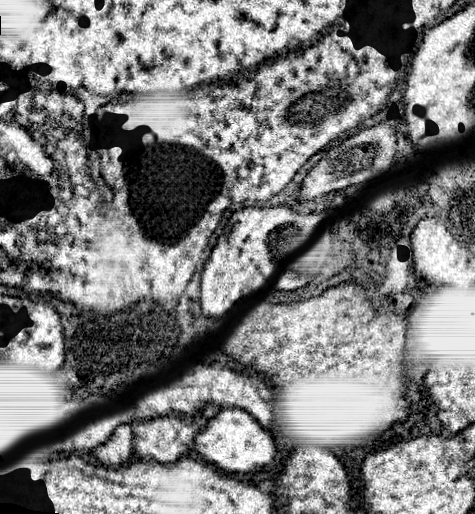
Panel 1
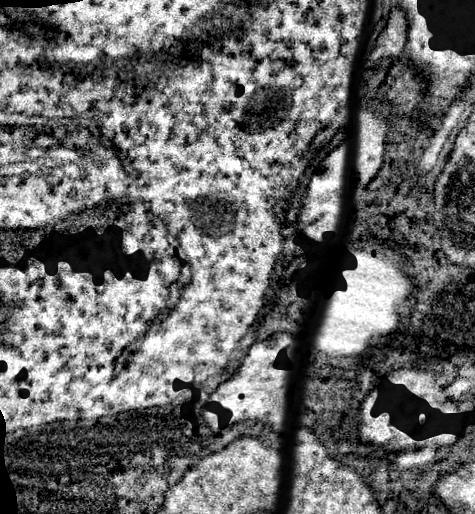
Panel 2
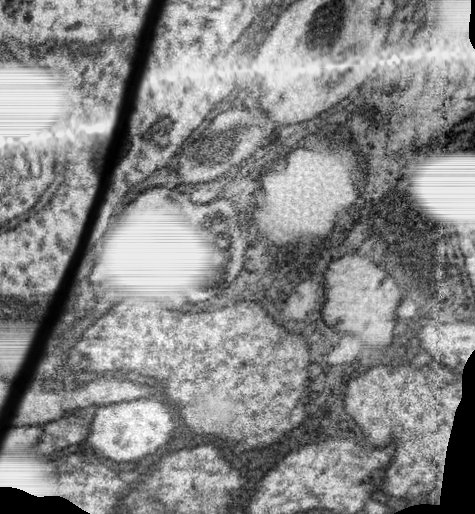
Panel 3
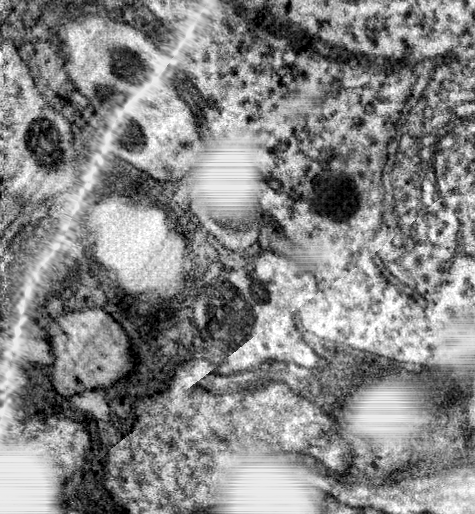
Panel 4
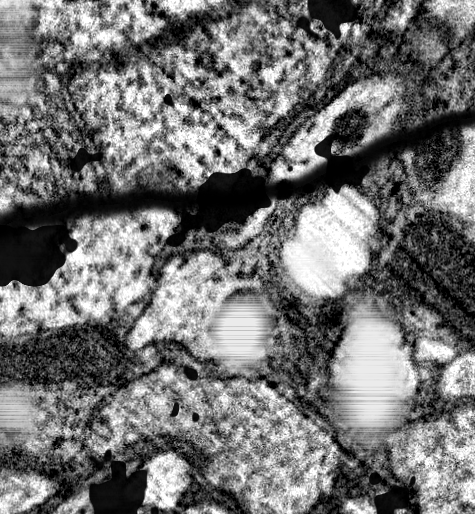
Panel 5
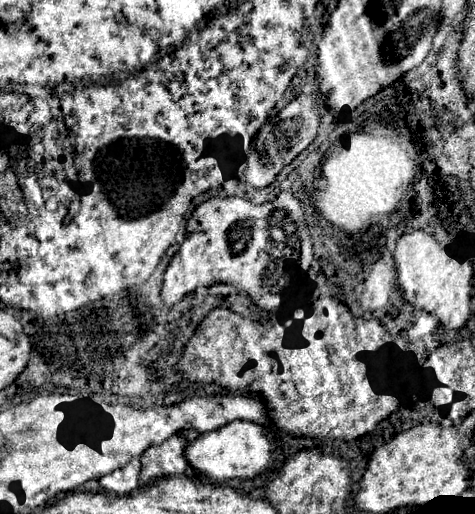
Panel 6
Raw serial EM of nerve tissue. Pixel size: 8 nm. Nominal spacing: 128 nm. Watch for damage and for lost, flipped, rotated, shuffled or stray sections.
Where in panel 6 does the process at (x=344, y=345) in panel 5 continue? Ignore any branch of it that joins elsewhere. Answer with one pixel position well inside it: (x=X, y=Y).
(x=430, y=279)

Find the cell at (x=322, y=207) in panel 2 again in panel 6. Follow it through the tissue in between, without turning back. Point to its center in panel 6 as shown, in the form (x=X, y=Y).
(x=385, y=25)

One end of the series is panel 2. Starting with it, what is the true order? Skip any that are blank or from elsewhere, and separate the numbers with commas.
2, 5, 4, 3, 6, 1

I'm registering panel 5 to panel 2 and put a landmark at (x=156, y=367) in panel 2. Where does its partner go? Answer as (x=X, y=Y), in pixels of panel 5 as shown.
(x=77, y=289)

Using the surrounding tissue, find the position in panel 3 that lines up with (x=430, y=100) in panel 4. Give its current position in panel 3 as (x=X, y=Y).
(x=20, y=62)

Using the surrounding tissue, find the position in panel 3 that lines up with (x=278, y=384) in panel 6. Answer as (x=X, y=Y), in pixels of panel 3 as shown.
(x=199, y=370)

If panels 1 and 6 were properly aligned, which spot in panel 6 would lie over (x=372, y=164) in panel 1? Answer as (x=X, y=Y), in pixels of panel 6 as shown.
(x=315, y=117)

